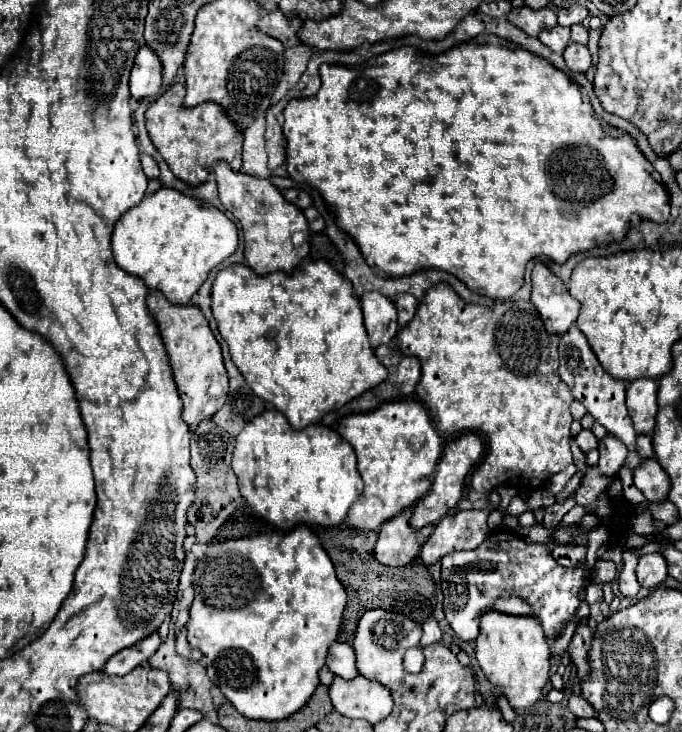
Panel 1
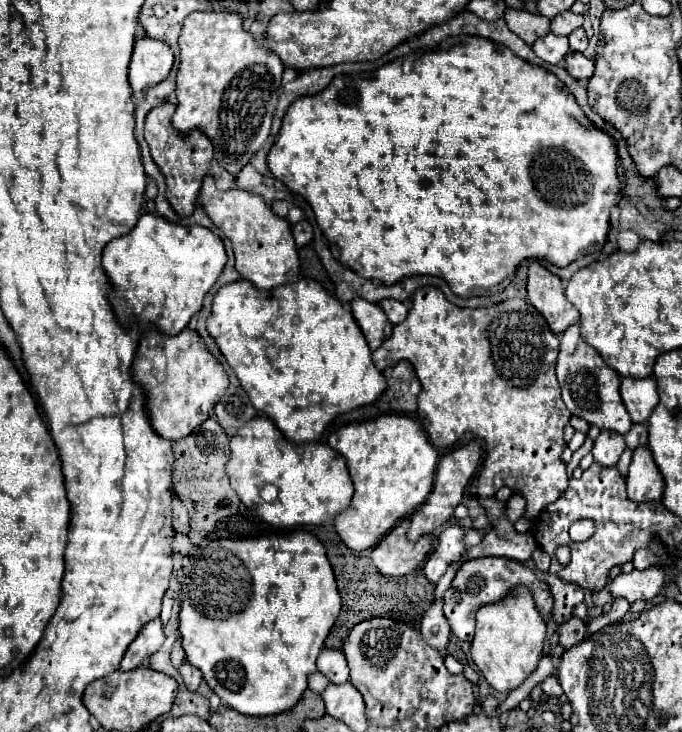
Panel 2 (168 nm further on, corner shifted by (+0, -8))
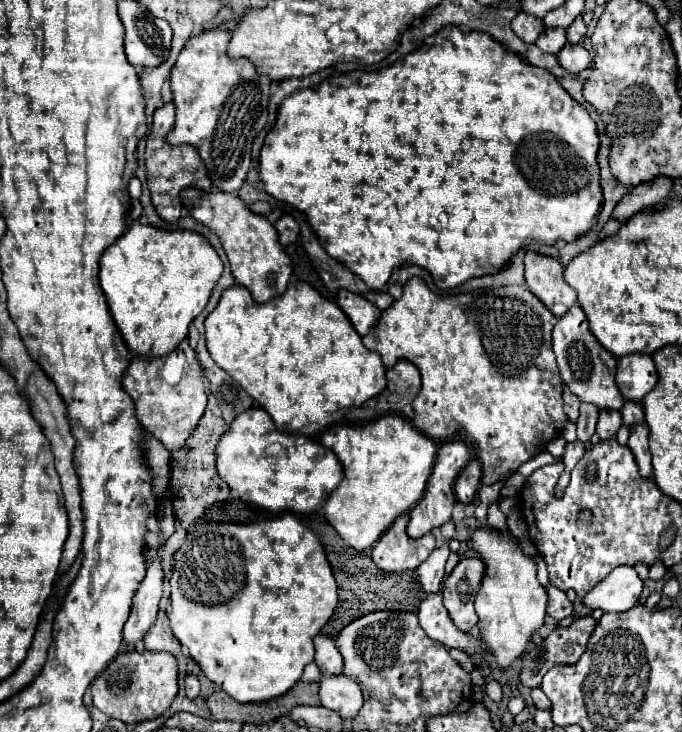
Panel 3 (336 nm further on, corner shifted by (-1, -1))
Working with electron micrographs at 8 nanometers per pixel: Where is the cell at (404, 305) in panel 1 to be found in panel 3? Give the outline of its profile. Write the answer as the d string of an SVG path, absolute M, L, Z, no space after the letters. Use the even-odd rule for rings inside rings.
M369 291L369 293L365 293L365 297L367 297L373 305L377 305L381 311L387 309L387 307L393 303L393 297L391 297L387 291Z

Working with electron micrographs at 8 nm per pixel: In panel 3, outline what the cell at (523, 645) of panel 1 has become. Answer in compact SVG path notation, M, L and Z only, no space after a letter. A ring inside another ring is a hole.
M479 527L471 533L469 541L471 549L485 563L483 585L479 587L475 599L475 611L479 615L477 627L481 631L481 639L495 655L497 663L501 667L509 667L513 661L521 657L531 635L543 625L547 593L545 587L537 581L535 559L525 555L511 535Z

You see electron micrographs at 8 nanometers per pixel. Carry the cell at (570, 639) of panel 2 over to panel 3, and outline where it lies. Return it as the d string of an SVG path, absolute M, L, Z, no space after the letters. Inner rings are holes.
M551 583L545 589L547 589L547 597L549 597L547 615L551 615L557 621L561 621L565 617L571 617L573 615L573 605L567 599L567 595L561 589L557 589L555 585L551 585Z

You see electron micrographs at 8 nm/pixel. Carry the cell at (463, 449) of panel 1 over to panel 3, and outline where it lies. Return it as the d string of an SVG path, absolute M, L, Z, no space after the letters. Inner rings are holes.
M451 441L451 443L445 443L439 453L437 453L437 459L435 459L435 467L433 467L433 473L429 477L429 485L427 485L427 491L423 495L423 499L411 509L409 513L409 525L407 525L407 535L413 537L413 539L419 539L423 537L425 533L429 533L431 529L435 527L441 527L443 523L447 523L451 519L451 511L453 511L453 505L455 505L455 493L453 493L453 483L459 475L459 471L469 463L471 459L471 451L465 443L461 441Z

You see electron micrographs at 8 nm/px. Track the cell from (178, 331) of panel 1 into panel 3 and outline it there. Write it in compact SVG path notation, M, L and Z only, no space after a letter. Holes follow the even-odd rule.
M187 341L179 345L181 351L185 351L185 371L183 379L177 385L169 385L161 377L163 359L145 359L145 357L133 357L131 365L127 367L127 373L123 377L123 389L131 395L135 403L135 415L137 421L143 425L147 433L157 437L169 451L181 449L187 441L187 437L195 431L199 419L205 413L207 407L207 391L203 383L203 367L197 361L195 351L189 347Z

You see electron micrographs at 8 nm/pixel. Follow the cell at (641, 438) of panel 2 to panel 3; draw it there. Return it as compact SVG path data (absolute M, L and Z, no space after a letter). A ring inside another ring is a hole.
M625 401L625 407L621 409L621 415L623 415L623 423L627 427L631 425L637 425L637 423L643 423L645 421L645 413L643 413L643 405L637 403L637 401Z

